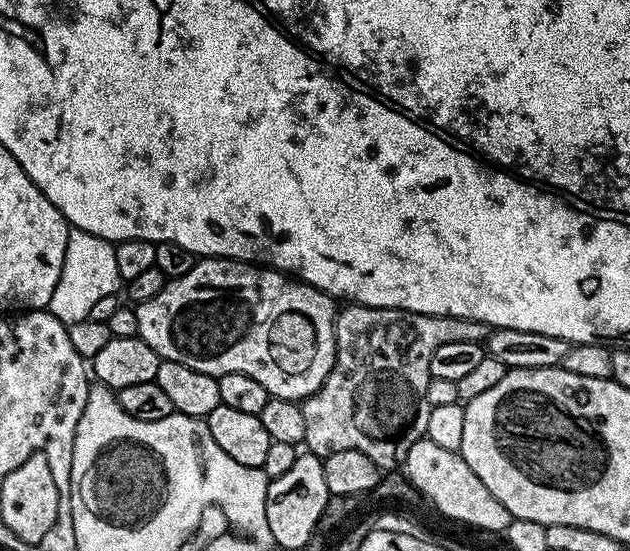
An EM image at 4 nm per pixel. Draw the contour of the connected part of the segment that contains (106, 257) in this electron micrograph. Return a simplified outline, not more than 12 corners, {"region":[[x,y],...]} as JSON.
{"region":[[71,229],[49,313],[90,316],[118,294],[115,243]]}

